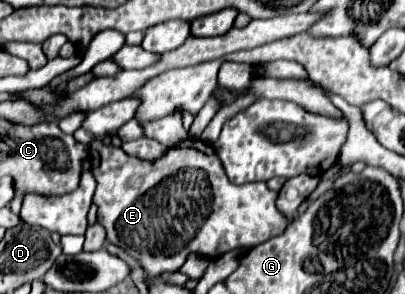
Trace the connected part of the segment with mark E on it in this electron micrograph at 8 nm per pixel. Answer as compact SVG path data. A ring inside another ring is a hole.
M184 139L154 161L142 161L124 153L120 147L94 141L90 143L90 159L92 175L98 183L94 193L98 223L106 229L108 241L136 257L148 275L178 271L188 253L200 253L214 259L236 247L256 247L288 227L288 219L276 209L276 191L270 191L266 183L230 183L214 147L198 139Z

